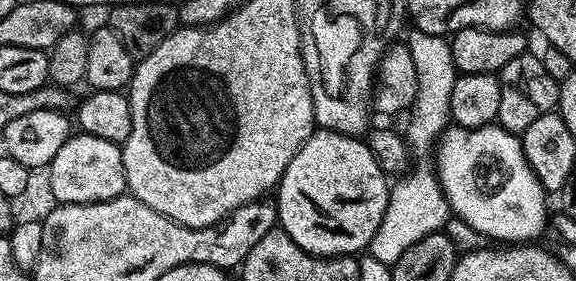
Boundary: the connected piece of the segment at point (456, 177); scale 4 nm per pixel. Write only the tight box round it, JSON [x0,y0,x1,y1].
[435,123,547,243]

